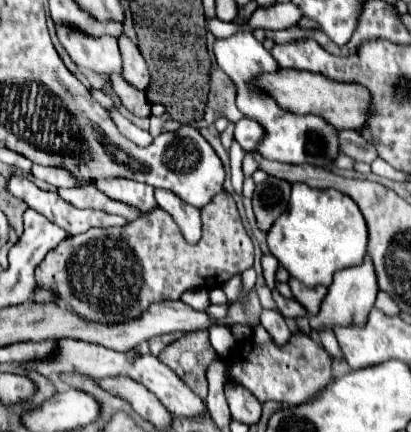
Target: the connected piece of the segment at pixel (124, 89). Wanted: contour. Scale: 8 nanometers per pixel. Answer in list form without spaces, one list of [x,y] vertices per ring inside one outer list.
[[[110,74],[110,82],[130,112],[138,116],[150,116],[150,102],[146,100],[144,92],[136,90],[136,86],[130,86],[130,82],[124,82],[122,74]]]

